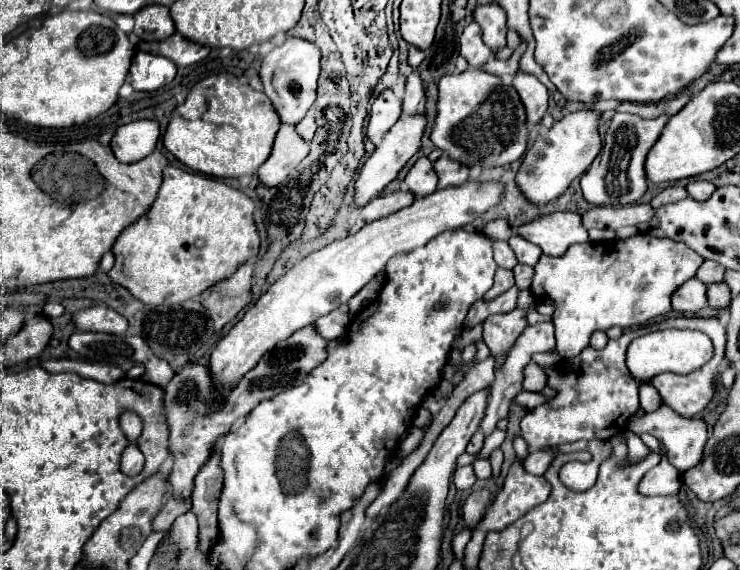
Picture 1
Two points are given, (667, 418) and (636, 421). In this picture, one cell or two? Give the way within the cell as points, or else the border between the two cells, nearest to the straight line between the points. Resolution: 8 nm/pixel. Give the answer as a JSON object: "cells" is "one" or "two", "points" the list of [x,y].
{"cells":"one","points":[[651,418]]}

